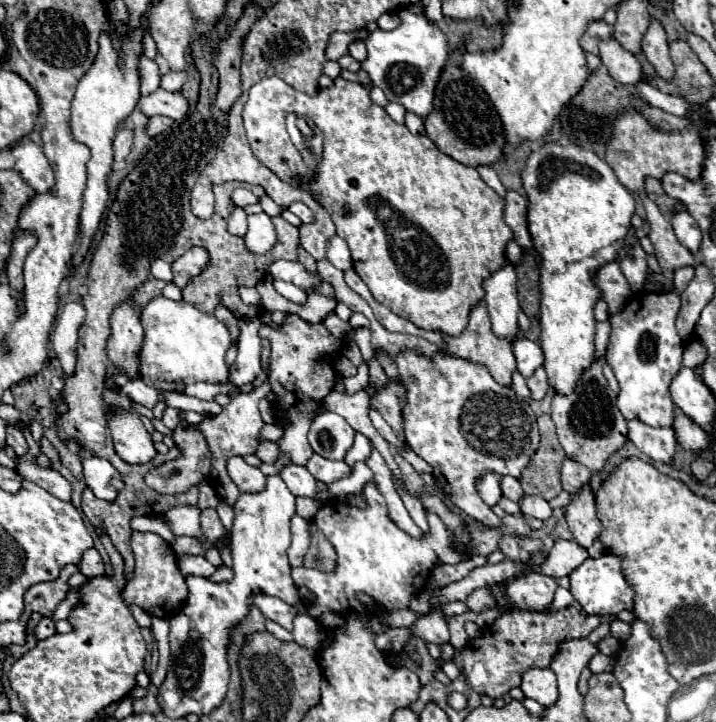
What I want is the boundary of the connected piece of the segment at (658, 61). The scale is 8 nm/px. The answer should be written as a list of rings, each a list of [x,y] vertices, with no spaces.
[[[651,20],[649,30],[643,38],[643,54],[649,60],[649,64],[655,68],[655,74],[663,80],[673,78],[673,62],[669,58],[669,44],[665,38],[665,30],[657,20]]]

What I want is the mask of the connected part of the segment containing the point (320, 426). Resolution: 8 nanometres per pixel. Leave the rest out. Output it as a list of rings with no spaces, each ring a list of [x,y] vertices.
[[[323,410],[315,416],[309,430],[311,448],[329,460],[343,460],[345,452],[353,444],[355,430],[335,412]]]

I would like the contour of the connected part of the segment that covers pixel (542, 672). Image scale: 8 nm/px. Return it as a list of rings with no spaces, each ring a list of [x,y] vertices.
[[[529,668],[523,672],[521,690],[527,698],[537,700],[541,706],[549,706],[555,702],[557,684],[551,668]]]

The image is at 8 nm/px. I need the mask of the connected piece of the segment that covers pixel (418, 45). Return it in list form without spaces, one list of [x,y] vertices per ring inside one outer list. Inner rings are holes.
[[[401,10],[399,18],[401,26],[391,32],[369,32],[369,36],[365,38],[367,58],[365,62],[361,62],[361,68],[371,76],[373,84],[377,84],[391,102],[400,102],[406,111],[425,118],[433,108],[435,80],[439,78],[443,64],[447,62],[449,46],[443,32],[423,14],[415,16],[409,10]]]

